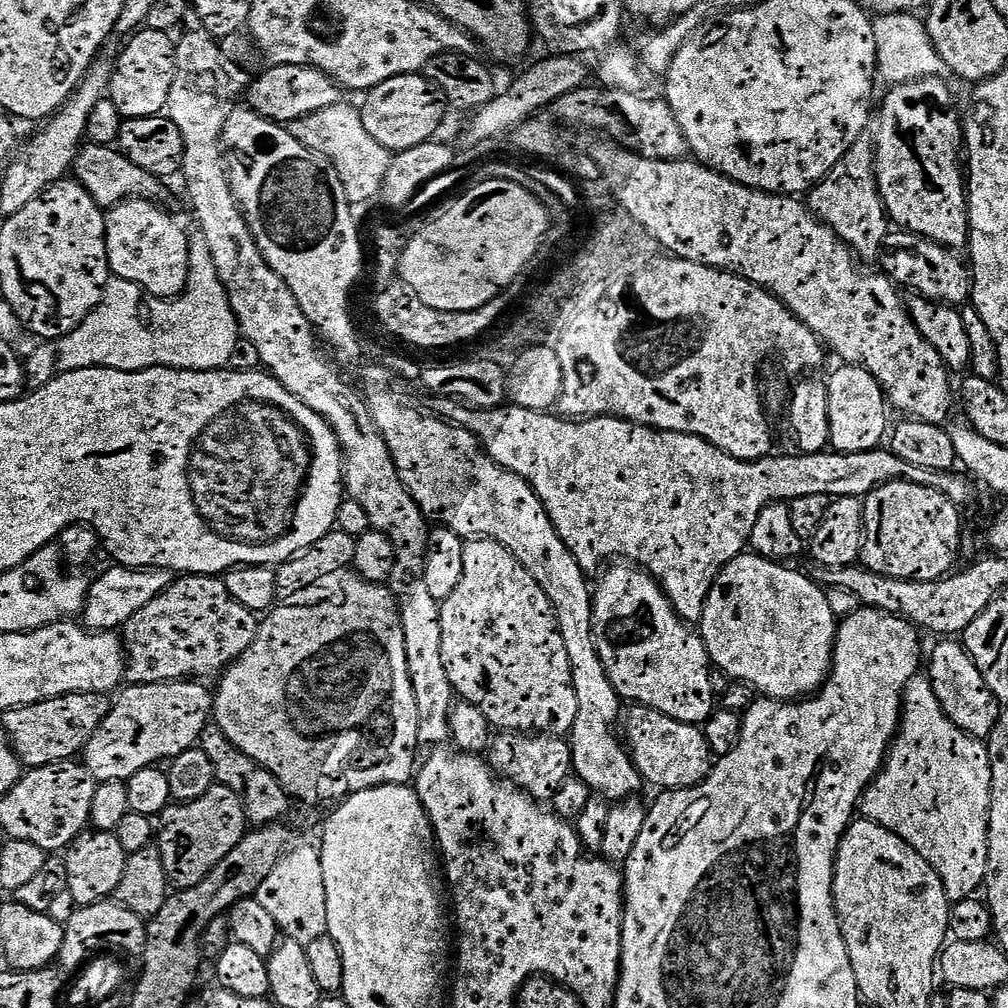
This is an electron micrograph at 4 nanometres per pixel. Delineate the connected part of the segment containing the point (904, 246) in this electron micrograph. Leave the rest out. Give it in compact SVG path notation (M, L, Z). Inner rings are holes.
M913 232L900 236L896 248L883 253L883 275L891 277L897 285L905 289L913 288L913 293L925 296L927 300L949 306L967 305L972 294L972 273L969 265L965 261L964 265L953 249L943 248L941 244L935 244L924 236L916 236Z

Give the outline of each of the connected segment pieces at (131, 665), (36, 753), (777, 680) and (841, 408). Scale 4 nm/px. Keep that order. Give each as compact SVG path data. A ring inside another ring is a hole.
M181 575L173 581L170 587L165 590L158 598L154 598L154 602L150 602L150 606L144 606L142 610L138 610L138 614L134 614L134 618L130 618L130 622L126 622L122 629L123 639L126 641L127 647L130 649L130 659L126 664L126 676L132 684L161 684L167 680L191 680L193 678L204 678L200 676L212 676L223 673L239 656L241 656L250 645L256 640L258 631L257 613L250 611L242 602L238 602L230 594L227 585L223 579L216 576L190 576Z
M71 692L58 698L43 700L37 704L23 704L20 708L12 708L9 712L3 713L2 730L7 733L16 756L20 759L25 769L31 770L50 766L51 763L65 763L70 761L71 756L79 757L84 748L94 738L94 734L102 726L102 722L110 714L113 701L102 692Z
M742 554L738 557L738 559L731 560L731 562L728 565L726 565L722 571L720 571L720 577L716 579L716 584L712 588L712 591L708 593L708 601L704 603L704 612L700 616L700 619L698 621L698 631L700 636L703 637L704 639L704 645L708 650L708 656L711 657L713 665L715 665L715 667L719 669L719 671L721 668L721 670L724 671L726 675L733 676L734 678L733 681L739 682L741 684L752 685L752 687L756 689L757 693L759 693L761 697L767 698L769 700L786 700L789 702L795 702L798 700L803 700L819 692L820 689L824 687L832 671L832 649L835 648L836 646L836 630L838 627L838 615L836 616L835 610L832 609L832 604L830 601L828 601L827 594L824 593L823 590L820 589L819 586L816 585L815 582L812 581L810 577L803 576L802 573L795 572L794 569L788 567L792 566L785 566L783 563L777 562L775 560L768 560L766 557L759 556L757 554Z
M845 364L839 367L826 382L830 394L831 447L844 453L869 452L881 447L890 428L883 388L865 368Z

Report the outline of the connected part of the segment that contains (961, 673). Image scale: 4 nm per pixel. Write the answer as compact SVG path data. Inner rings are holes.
M956 638L941 639L932 652L932 665L928 671L926 668L926 676L950 721L970 736L987 738L998 726L1002 709L996 701L997 693L986 684L986 678L978 670L975 655L969 649L968 653L960 642Z

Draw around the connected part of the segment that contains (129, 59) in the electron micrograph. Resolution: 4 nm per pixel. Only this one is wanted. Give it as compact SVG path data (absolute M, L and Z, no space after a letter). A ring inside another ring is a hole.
M145 27L127 41L128 46L116 62L112 73L110 99L124 118L159 116L169 107L178 72L177 41L166 32L155 32Z

